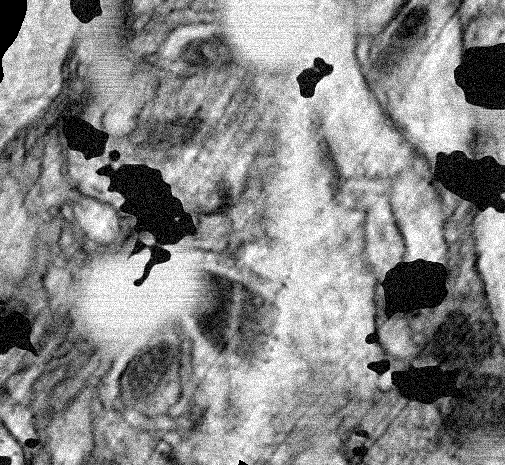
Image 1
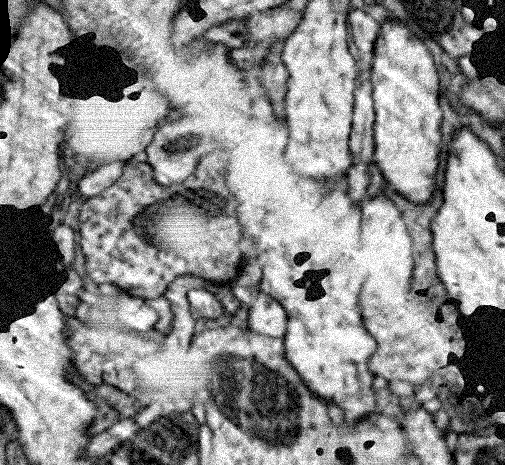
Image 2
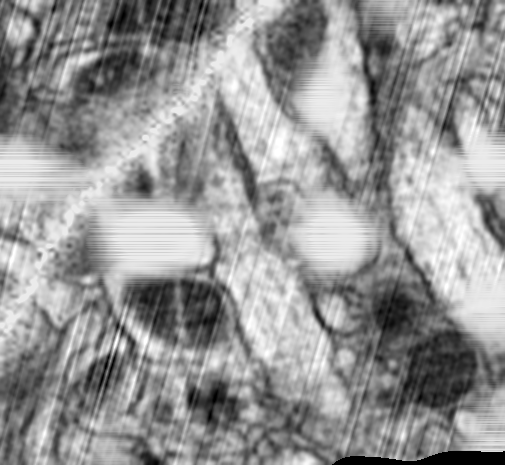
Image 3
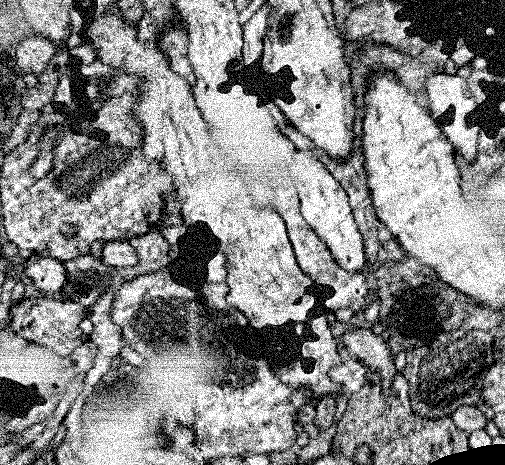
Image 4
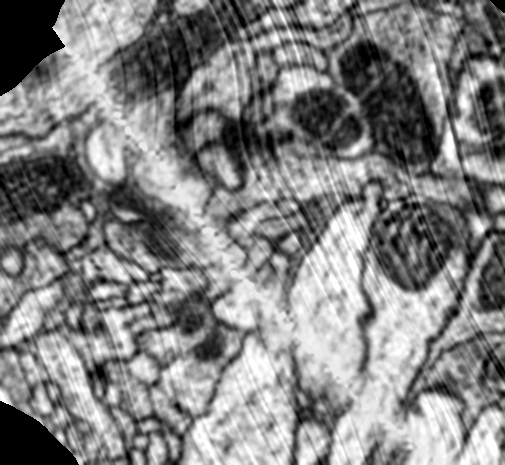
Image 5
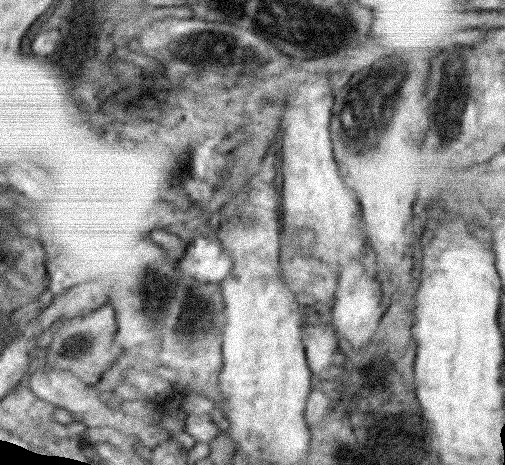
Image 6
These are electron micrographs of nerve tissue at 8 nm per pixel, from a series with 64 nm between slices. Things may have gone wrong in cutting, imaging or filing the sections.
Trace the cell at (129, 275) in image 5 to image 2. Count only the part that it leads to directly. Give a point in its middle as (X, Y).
(104, 356)

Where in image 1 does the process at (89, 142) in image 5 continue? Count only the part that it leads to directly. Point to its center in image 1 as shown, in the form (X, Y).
(101, 220)

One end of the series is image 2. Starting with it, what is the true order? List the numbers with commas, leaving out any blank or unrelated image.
2, 4, 1, 3, 6, 5

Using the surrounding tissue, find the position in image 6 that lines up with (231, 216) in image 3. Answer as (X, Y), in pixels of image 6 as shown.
(257, 233)

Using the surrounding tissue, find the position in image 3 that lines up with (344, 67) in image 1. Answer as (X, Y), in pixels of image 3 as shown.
(248, 66)

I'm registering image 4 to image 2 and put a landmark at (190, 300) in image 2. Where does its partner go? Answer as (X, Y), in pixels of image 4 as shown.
(109, 257)

